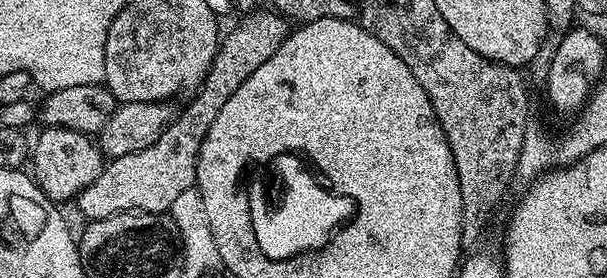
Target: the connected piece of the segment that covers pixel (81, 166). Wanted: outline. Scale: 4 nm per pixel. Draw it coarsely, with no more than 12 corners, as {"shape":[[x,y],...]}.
{"shape":[[68,128],[39,129],[32,177],[55,204],[100,176],[102,147]]}

